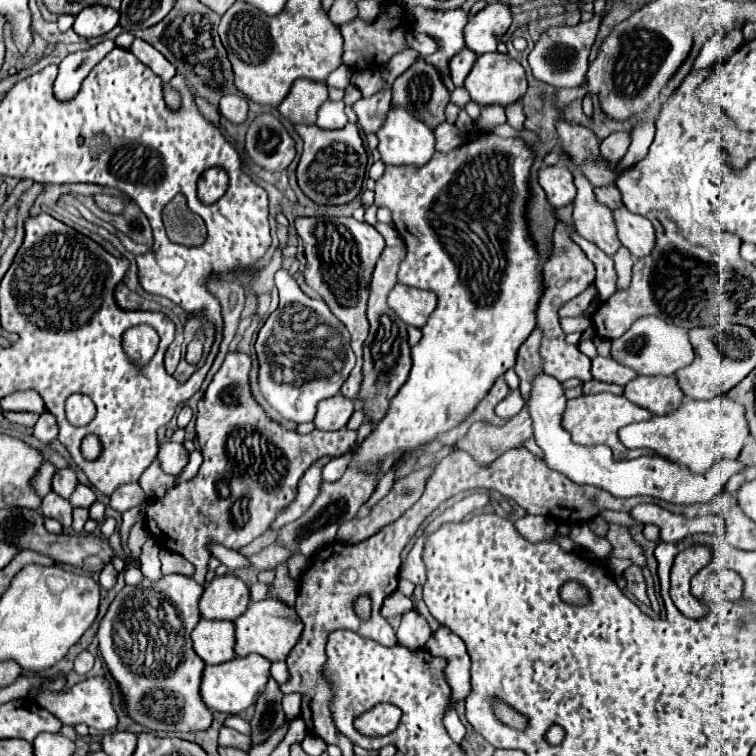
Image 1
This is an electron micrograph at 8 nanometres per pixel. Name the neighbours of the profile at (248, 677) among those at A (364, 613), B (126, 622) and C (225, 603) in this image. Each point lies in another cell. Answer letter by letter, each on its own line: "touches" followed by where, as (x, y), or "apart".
A: apart
B: touches (200, 694)
C: apart

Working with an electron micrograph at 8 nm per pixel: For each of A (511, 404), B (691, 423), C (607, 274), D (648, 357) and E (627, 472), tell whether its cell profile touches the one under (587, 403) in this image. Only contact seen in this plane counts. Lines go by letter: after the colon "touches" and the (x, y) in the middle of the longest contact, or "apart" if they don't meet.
A: apart
B: touches (635, 447)
C: apart
D: apart
E: touches (595, 443)

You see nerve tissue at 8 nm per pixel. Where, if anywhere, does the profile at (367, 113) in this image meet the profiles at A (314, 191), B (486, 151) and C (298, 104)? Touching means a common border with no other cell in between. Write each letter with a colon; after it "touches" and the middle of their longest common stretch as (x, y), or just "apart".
A: touches (359, 129)
B: apart
C: apart

